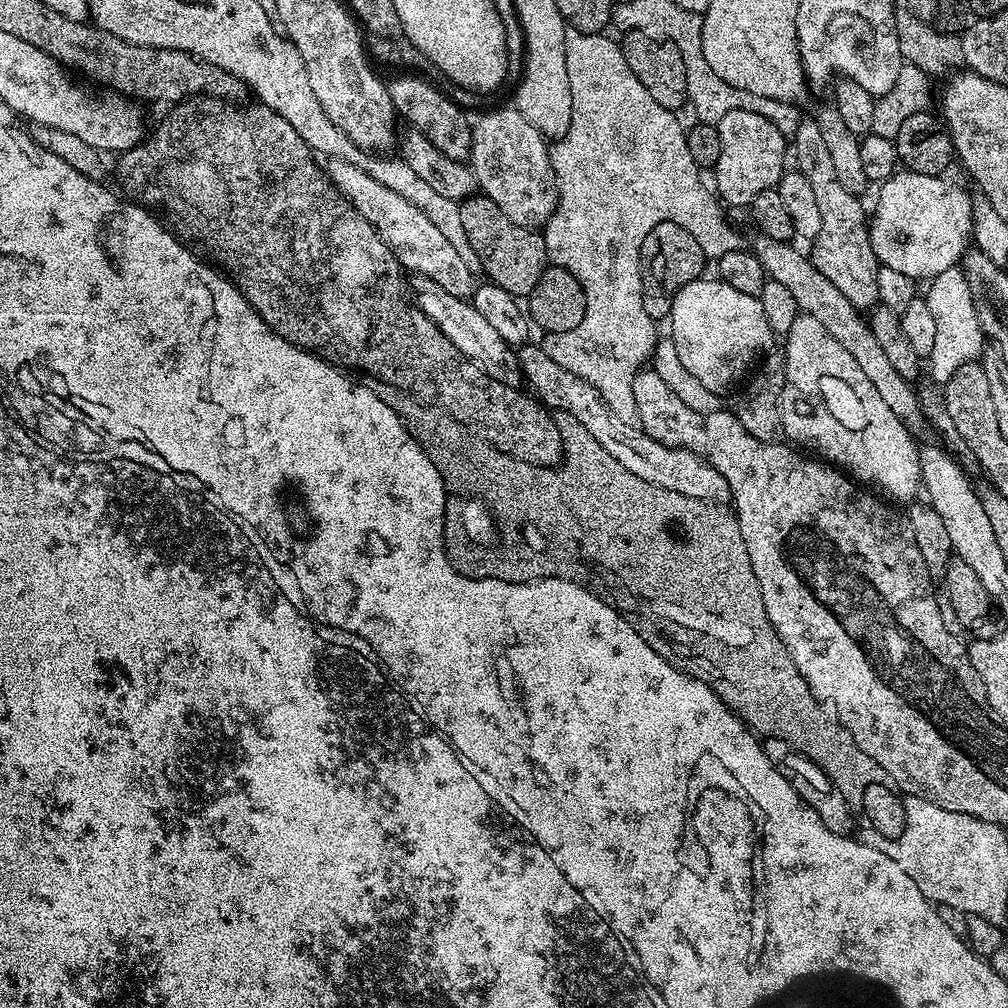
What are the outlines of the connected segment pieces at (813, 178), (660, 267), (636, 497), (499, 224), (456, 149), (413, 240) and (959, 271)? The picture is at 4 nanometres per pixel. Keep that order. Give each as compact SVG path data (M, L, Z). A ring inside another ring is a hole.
M801 119L794 143L796 143L795 167L802 174L806 174L806 178L810 178L810 187L813 188L814 198L818 202L818 214L822 217L822 230L818 230L816 239L810 244L812 264L818 270L822 270L822 274L826 274L826 278L830 278L830 282L834 282L838 290L842 290L843 297L848 298L854 307L859 310L871 310L878 303L878 270L881 267L876 261L872 244L868 240L870 220L866 212L864 216L864 208L860 205L861 197L846 190L846 186L838 182L838 174L834 174L834 161L830 159L830 150L826 150L826 142L822 139L820 125L815 119Z
M658 222L658 226L654 226L654 230L650 230L650 234L646 234L646 242L642 242L640 251L642 304L650 318L655 322L667 321L671 317L672 303L678 290L682 290L682 286L686 286L690 282L701 279L705 275L704 265L706 265L706 259L702 249L698 246L697 239L689 231L684 230L682 226L675 225L674 222Z
M557 411L555 417L558 430L562 434L562 446L564 447L564 459L557 467L533 468L530 464L513 460L505 452L493 448L487 440L472 435L467 428L454 422L452 417L447 414L440 416L441 420L437 422L436 429L433 430L428 445L426 444L429 465L439 464L440 470L444 472L444 468L448 464L448 454L460 456L466 448L470 448L472 450L470 452L472 454L472 480L458 478L460 482L454 484L454 488L464 488L464 484L492 484L492 488L496 488L496 484L500 484L500 476L504 476L504 484L508 484L508 476L512 476L512 496L516 496L516 500L520 500L520 488L524 488L524 504L520 508L519 517L525 525L534 524L535 530L545 542L544 548L529 547L527 571L541 571L547 578L558 578L559 580L563 576L567 576L573 580L584 581L584 584L592 585L594 595L602 598L615 612L624 616L630 622L630 626L634 626L636 633L662 659L669 660L675 668L685 672L687 676L693 676L696 680L701 680L703 684L708 684L710 690L714 690L714 694L718 694L718 698L722 698L724 705L731 712L735 712L753 732L761 737L775 740L781 745L787 746L791 751L800 752L817 764L828 783L835 791L842 794L849 809L860 809L862 794L866 794L866 786L892 784L890 774L886 774L886 770L882 770L882 766L878 766L878 762L874 762L874 758L870 758L870 754L866 754L858 746L858 742L854 742L854 738L840 725L839 720L833 718L829 709L813 696L812 691L808 688L808 683L805 682L800 671L794 666L794 662L788 657L786 646L782 646L782 642L766 614L766 606L762 606L762 590L758 590L758 578L754 578L754 566L750 566L750 554L746 554L746 542L742 542L742 530L736 520L735 511L728 504L711 504L702 502L698 498L686 498L686 494L678 494L674 490L666 490L666 486L654 486L654 482L646 482L642 478L637 478L635 474L630 474L630 470L626 470L626 466L622 466L622 462L614 462L614 458L610 458L610 454L606 454L606 450L602 450L602 446L598 446L598 442L594 442L594 434L590 434L590 430L586 430L586 426L582 426L582 422L578 422L578 418L574 418L574 414Z
M483 194L459 201L459 205L462 227L478 256L483 275L491 283L502 286L502 290L506 290L511 296L527 298L534 286L538 286L538 278L542 278L545 268L549 267L543 235L535 228L510 222L510 218L506 218L506 214L498 210L496 203Z
M400 74L397 76L400 76L397 80L389 79L387 81L390 102L396 109L397 117L401 121L404 119L405 125L417 128L422 134L426 134L426 138L430 138L430 142L434 142L434 146L438 146L438 150L442 150L442 154L446 154L446 158L467 161L472 154L472 124L464 117L467 116L465 109L461 108L447 91L439 92L434 85L427 84L427 79L421 78L419 75Z
M335 158L329 159L327 164L327 179L358 210L358 214L362 214L366 222L370 222L370 226L378 230L382 242L390 246L401 268L418 276L428 276L430 282L438 282L438 286L442 286L442 290L447 290L450 294L471 297L474 291L474 275L466 268L454 247L450 246L450 241L430 222L426 214L402 198L402 194L394 194L394 190L382 186L382 182L374 182L374 178L366 174L366 170L358 170L358 166Z
M963 267L942 270L942 274L927 281L926 288L926 299L935 327L934 350L930 357L932 376L937 385L943 386L962 365L979 361L986 347L986 337L979 324L978 311L975 310L974 297Z

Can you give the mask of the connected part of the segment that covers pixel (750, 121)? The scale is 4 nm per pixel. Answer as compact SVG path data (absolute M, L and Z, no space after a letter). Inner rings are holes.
M730 110L719 122L722 138L722 154L718 154L718 162L714 169L716 175L715 191L725 205L751 205L762 190L770 190L780 182L786 171L784 165L784 144L786 138L762 114L750 110Z

